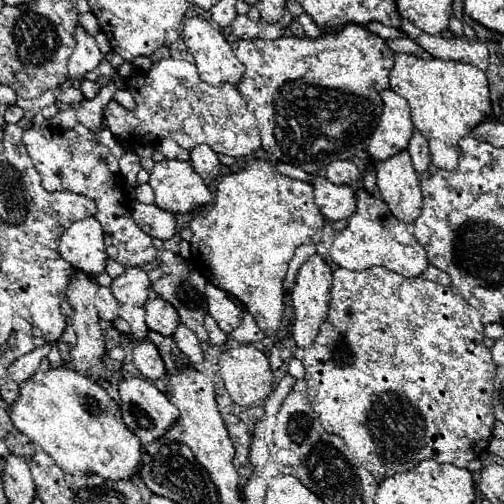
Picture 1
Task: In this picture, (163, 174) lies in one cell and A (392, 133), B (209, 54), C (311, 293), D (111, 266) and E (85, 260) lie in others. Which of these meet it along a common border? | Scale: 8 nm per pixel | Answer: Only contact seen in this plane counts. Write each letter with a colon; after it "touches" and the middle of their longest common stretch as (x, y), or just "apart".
A: apart
B: apart
C: apart
D: apart
E: apart

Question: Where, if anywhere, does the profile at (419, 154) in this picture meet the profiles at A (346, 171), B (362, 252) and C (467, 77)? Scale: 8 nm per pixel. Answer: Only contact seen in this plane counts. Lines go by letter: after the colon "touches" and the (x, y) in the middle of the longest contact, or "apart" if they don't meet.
A: apart
B: apart
C: touches (426, 140)

